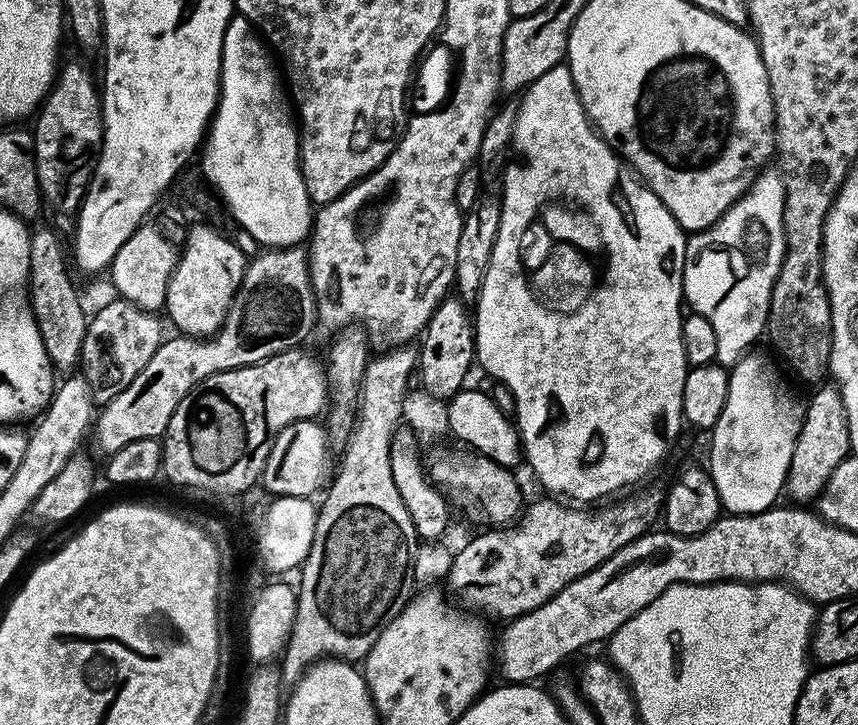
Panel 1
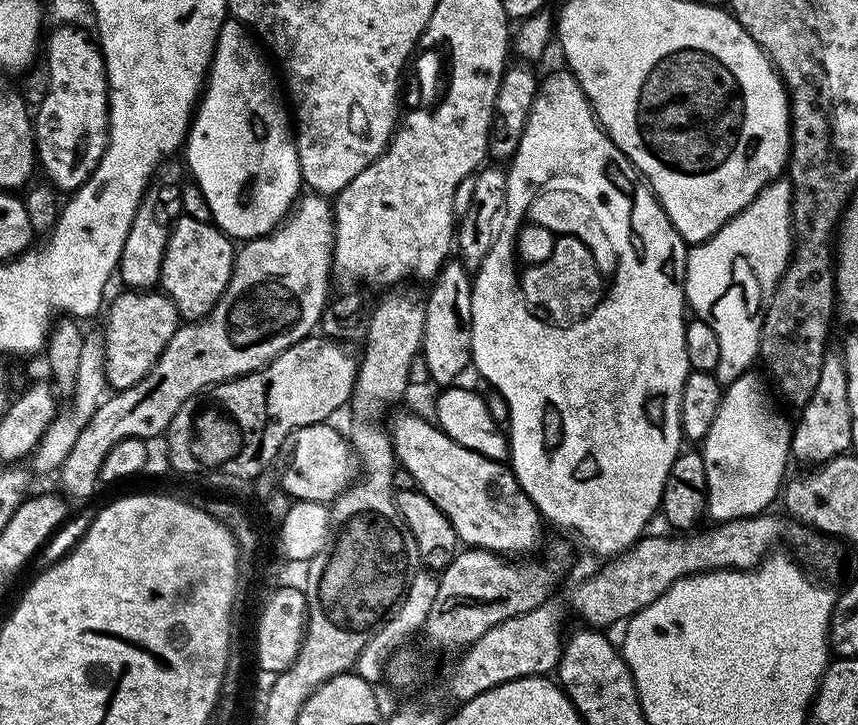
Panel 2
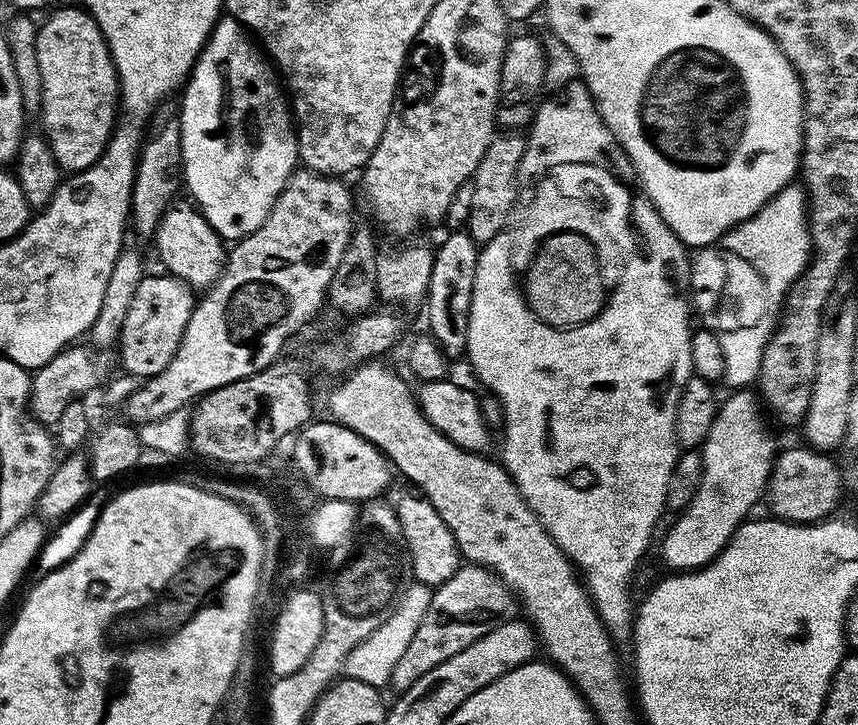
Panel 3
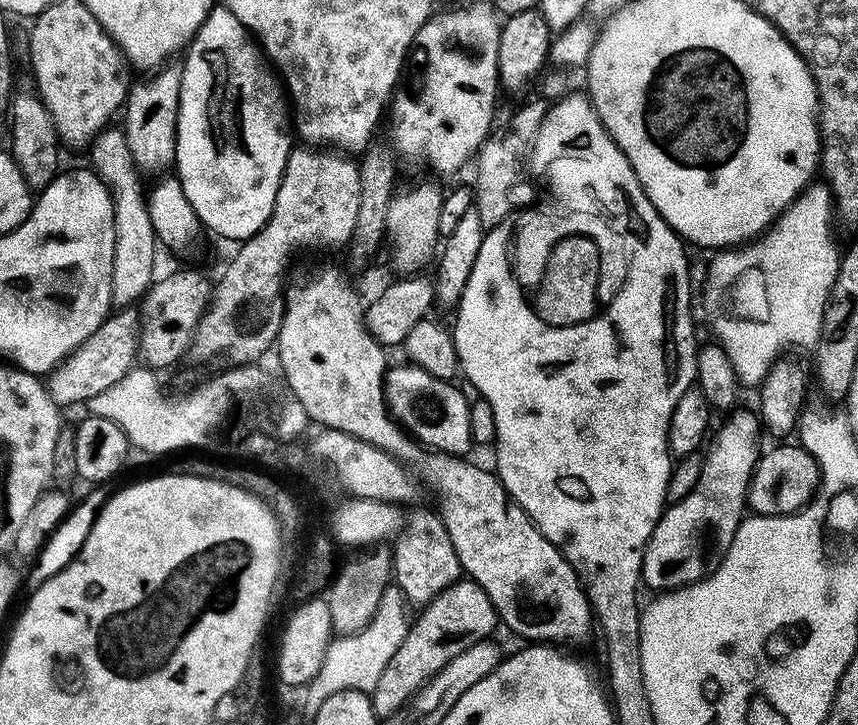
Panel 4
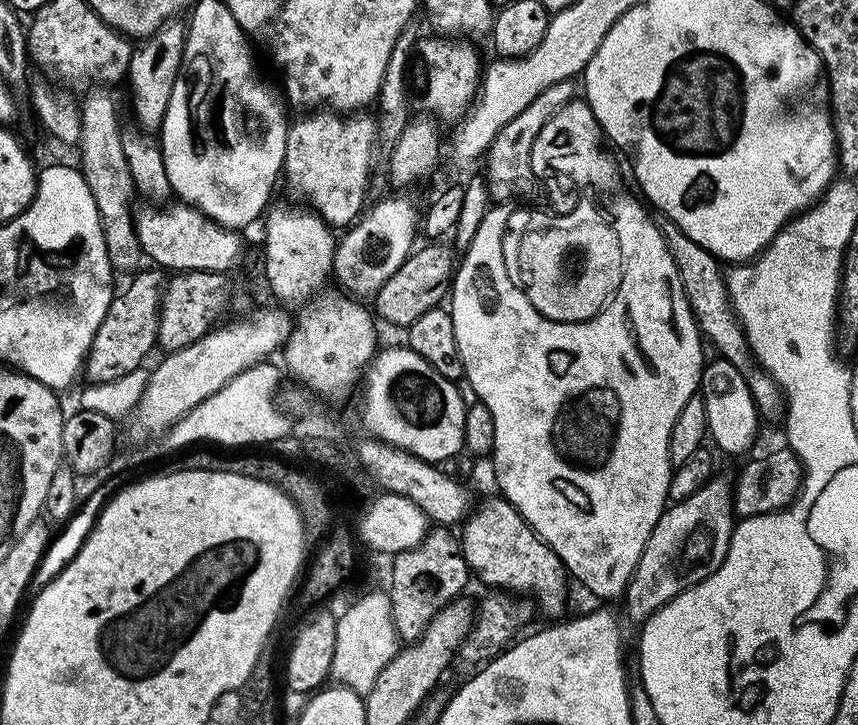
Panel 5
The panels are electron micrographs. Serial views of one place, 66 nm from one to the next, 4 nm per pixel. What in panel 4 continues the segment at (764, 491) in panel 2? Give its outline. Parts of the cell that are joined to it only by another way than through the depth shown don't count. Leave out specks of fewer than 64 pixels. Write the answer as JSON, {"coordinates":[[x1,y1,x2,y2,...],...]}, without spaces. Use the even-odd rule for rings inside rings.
{"coordinates":[[735,412,731,413,733,416,720,429,719,427,715,429,714,439,711,441,712,449,710,444,704,456,704,469,698,478,698,486,694,486,694,490,690,490,686,498,669,503,664,513,660,515,660,521,654,526,654,534,644,551,640,572,643,587,653,588,653,593,671,592,674,588,684,588,687,584,705,580,723,562,730,550,730,542,734,542,734,534,746,515,748,487,762,455,762,447,760,448,762,424,757,413]]}

